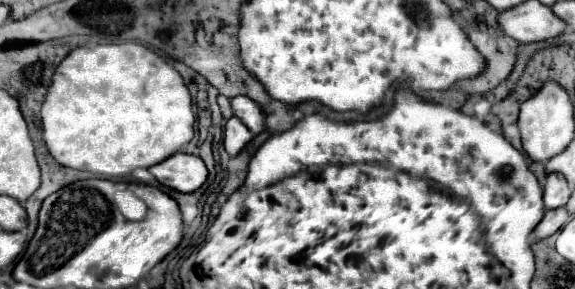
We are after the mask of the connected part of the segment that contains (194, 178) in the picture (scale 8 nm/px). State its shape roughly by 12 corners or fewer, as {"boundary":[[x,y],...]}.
{"boundary":[[170,155],[148,171],[180,193],[196,191],[208,177],[204,161]]}

